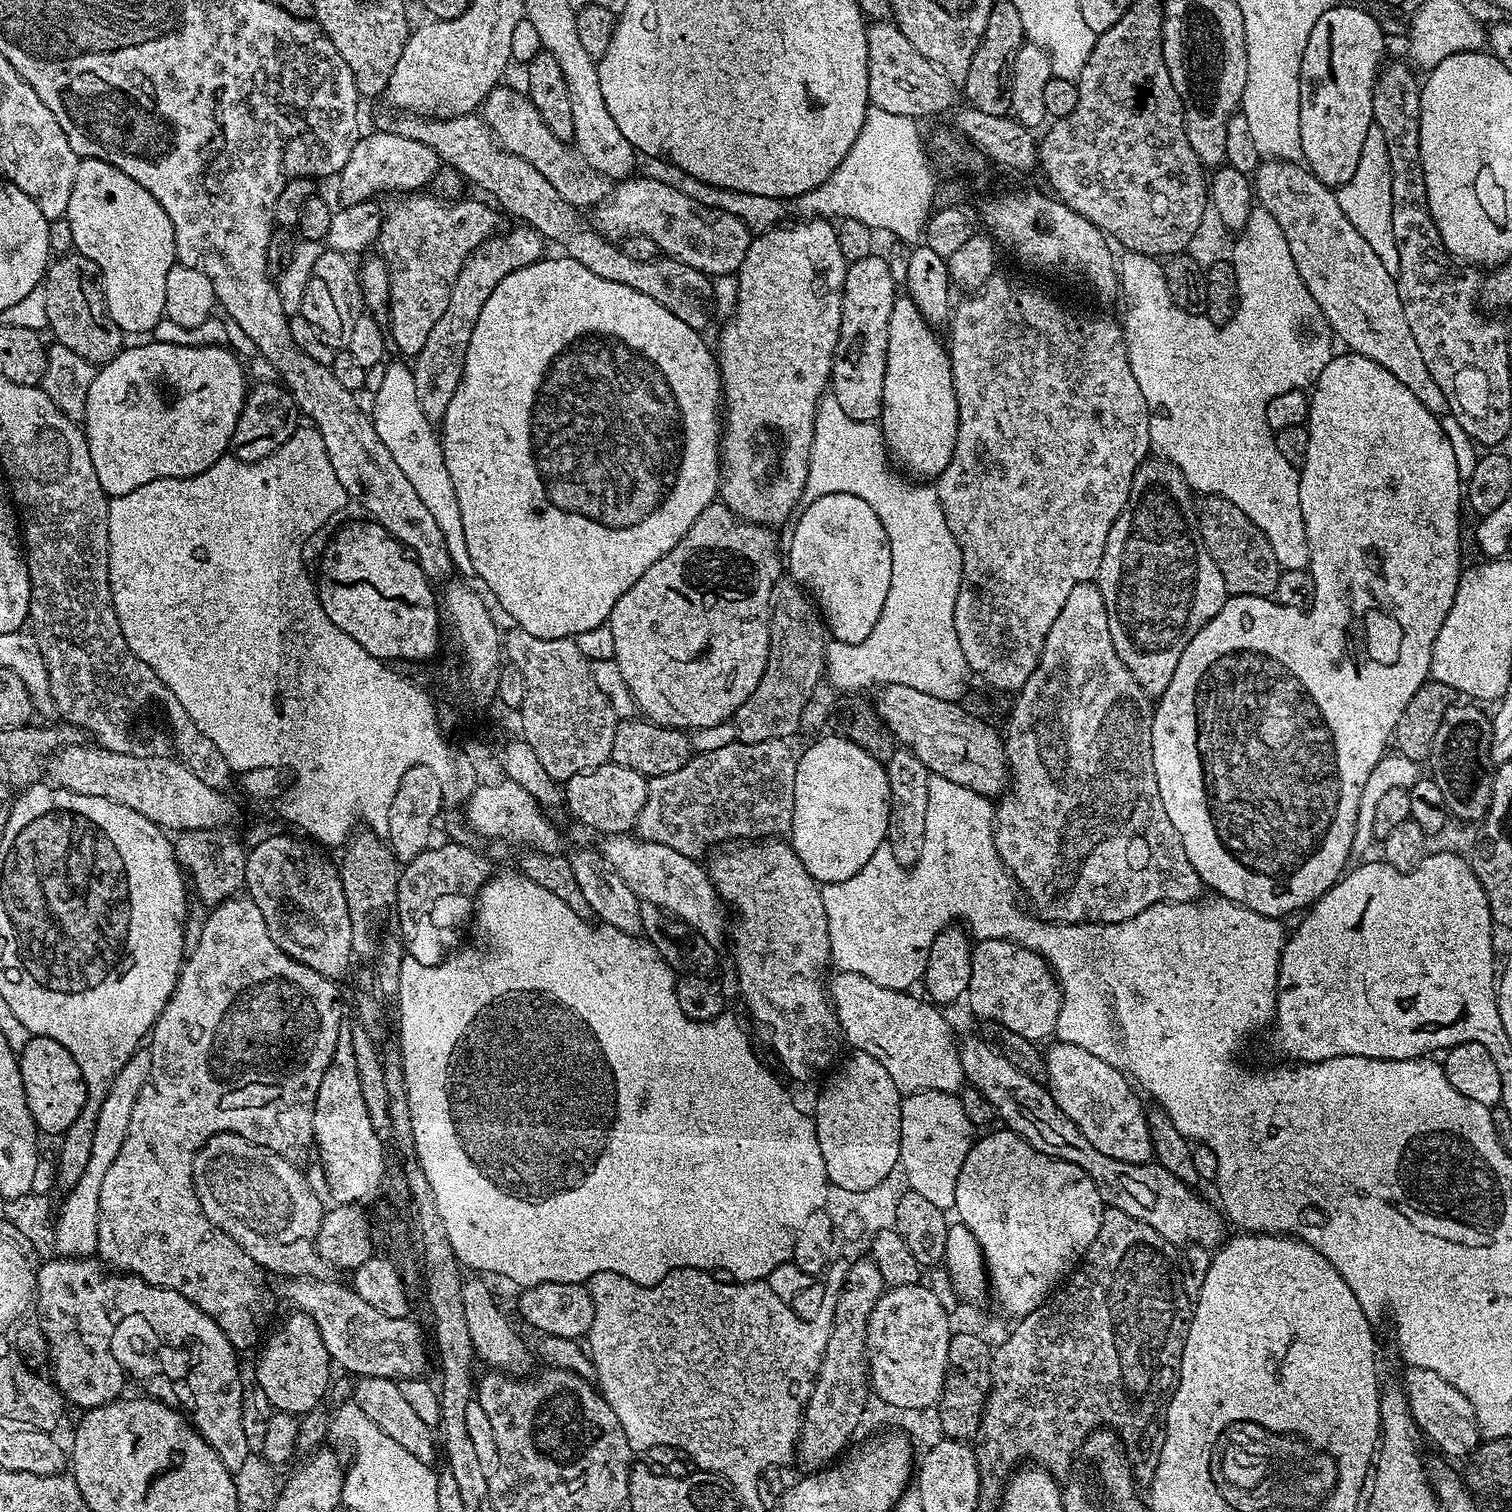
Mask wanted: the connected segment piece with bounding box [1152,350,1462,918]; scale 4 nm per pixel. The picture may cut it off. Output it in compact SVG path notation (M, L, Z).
M1347 350L1333 355L1330 362L1326 362L1326 370L1318 374L1316 383L1310 389L1308 398L1308 419L1306 427L1310 434L1310 450L1306 450L1306 462L1304 467L1299 469L1300 489L1298 490L1298 502L1302 506L1302 518L1306 526L1306 538L1308 539L1308 559L1310 561L1310 571L1314 578L1316 587L1316 597L1311 608L1301 610L1299 608L1287 608L1277 604L1275 599L1262 596L1229 596L1227 602L1190 638L1190 646L1182 650L1182 658L1178 658L1178 666L1174 669L1174 678L1170 678L1170 686L1159 696L1158 703L1152 713L1152 749L1154 750L1154 774L1158 774L1158 794L1162 794L1162 806L1166 806L1166 815L1170 817L1170 823L1174 825L1174 830L1178 830L1178 838L1182 838L1182 846L1186 846L1186 858L1190 858L1190 866L1198 870L1198 878L1203 882L1205 889L1213 888L1217 897L1231 900L1233 904L1241 904L1258 914L1285 918L1291 912L1295 914L1303 913L1312 907L1322 894L1326 894L1336 881L1344 875L1349 867L1348 860L1352 856L1351 844L1355 838L1355 822L1358 820L1359 798L1366 786L1370 772L1378 762L1383 759L1390 748L1390 741L1393 739L1398 718L1402 718L1402 710L1406 710L1406 702L1414 698L1418 691L1418 686L1422 686L1430 676L1430 658L1434 650L1434 638L1438 638L1438 630L1442 630L1442 622L1446 622L1446 614L1450 614L1450 606L1454 606L1454 594L1458 590L1458 582L1462 571L1460 564L1460 504L1462 508L1462 472L1460 476L1460 460L1456 457L1456 448L1452 445L1452 440L1448 437L1448 432L1443 428L1441 417L1434 415L1390 370L1378 366L1370 358L1366 358L1357 352Z

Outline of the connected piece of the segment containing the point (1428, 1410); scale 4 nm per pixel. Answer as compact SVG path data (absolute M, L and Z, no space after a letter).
M1408 1366L1403 1369L1402 1383L1404 1393L1410 1402L1410 1415L1425 1437L1428 1436L1441 1448L1448 1458L1461 1456L1467 1458L1482 1443L1480 1427L1474 1406L1442 1374L1434 1374L1434 1370L1426 1370L1426 1366Z

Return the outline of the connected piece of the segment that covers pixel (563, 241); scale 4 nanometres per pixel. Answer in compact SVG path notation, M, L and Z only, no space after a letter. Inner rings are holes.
M387 110L377 118L375 127L381 132L402 134L402 138L414 138L414 142L422 142L422 146L430 146L437 152L441 161L451 171L460 173L465 181L477 184L484 192L497 198L499 207L505 213L517 216L517 221L526 222L527 227L540 233L545 241L560 247L563 255L572 260L582 262L590 270L590 274L598 274L598 278L606 278L610 282L622 282L622 286L630 286L630 290L639 290L642 294L650 294L654 302L666 306L670 314L678 314L686 326L704 330L714 320L716 303L712 280L705 272L694 270L694 266L686 266L686 262L678 262L671 258L657 258L638 262L630 258L619 243L607 240L596 231L591 223L583 220L581 209L574 207L530 162L518 158L508 152L496 140L496 136L485 122L483 115L471 116L421 116L418 112L403 110Z

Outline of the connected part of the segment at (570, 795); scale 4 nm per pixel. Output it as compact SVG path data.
M606 763L589 772L574 774L574 778L563 781L562 800L572 811L576 820L604 836L623 836L636 827L638 814L646 806L649 777L638 774L638 770L626 770L626 766Z

